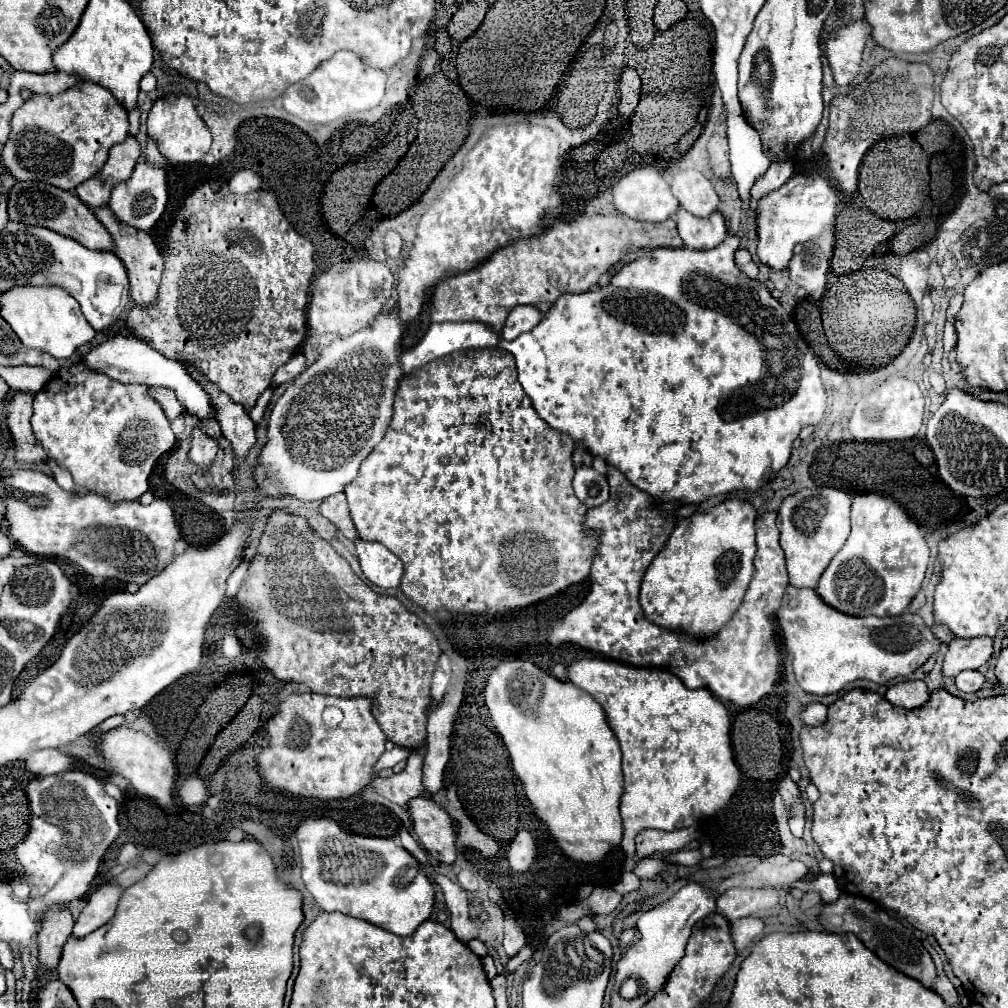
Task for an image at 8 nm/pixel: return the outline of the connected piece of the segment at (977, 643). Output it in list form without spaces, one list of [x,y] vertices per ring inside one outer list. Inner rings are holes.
[[[986,636],[972,638],[972,640],[952,640],[948,644],[948,652],[944,658],[944,674],[956,676],[962,670],[978,670],[982,668],[992,656],[992,640]]]

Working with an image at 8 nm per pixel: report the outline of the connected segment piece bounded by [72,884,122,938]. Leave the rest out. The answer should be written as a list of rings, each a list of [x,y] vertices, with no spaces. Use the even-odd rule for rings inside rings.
[[[104,884],[102,888],[98,888],[90,896],[82,914],[78,916],[72,934],[82,938],[82,936],[94,932],[96,928],[100,928],[102,924],[106,924],[116,912],[116,904],[118,904],[120,894],[122,894],[122,890],[116,886],[110,886],[110,884]]]

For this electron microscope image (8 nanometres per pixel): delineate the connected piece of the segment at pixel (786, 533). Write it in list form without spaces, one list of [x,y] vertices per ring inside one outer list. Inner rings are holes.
[[[802,488],[782,500],[778,510],[780,546],[786,554],[790,584],[796,588],[816,588],[822,572],[842,548],[850,532],[852,494],[838,488]]]

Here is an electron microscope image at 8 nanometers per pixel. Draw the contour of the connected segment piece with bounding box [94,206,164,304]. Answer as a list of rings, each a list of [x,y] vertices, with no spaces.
[[[108,206],[104,208],[98,208],[94,210],[96,218],[104,224],[104,228],[112,234],[112,240],[114,240],[114,254],[126,264],[126,270],[128,270],[128,280],[130,280],[130,294],[134,298],[134,302],[138,304],[150,304],[156,300],[156,290],[158,290],[158,284],[160,284],[160,276],[162,276],[162,258],[160,258],[160,252],[154,244],[154,240],[150,238],[148,232],[142,232],[142,230],[136,230],[136,228],[128,228],[126,224],[120,224]]]

